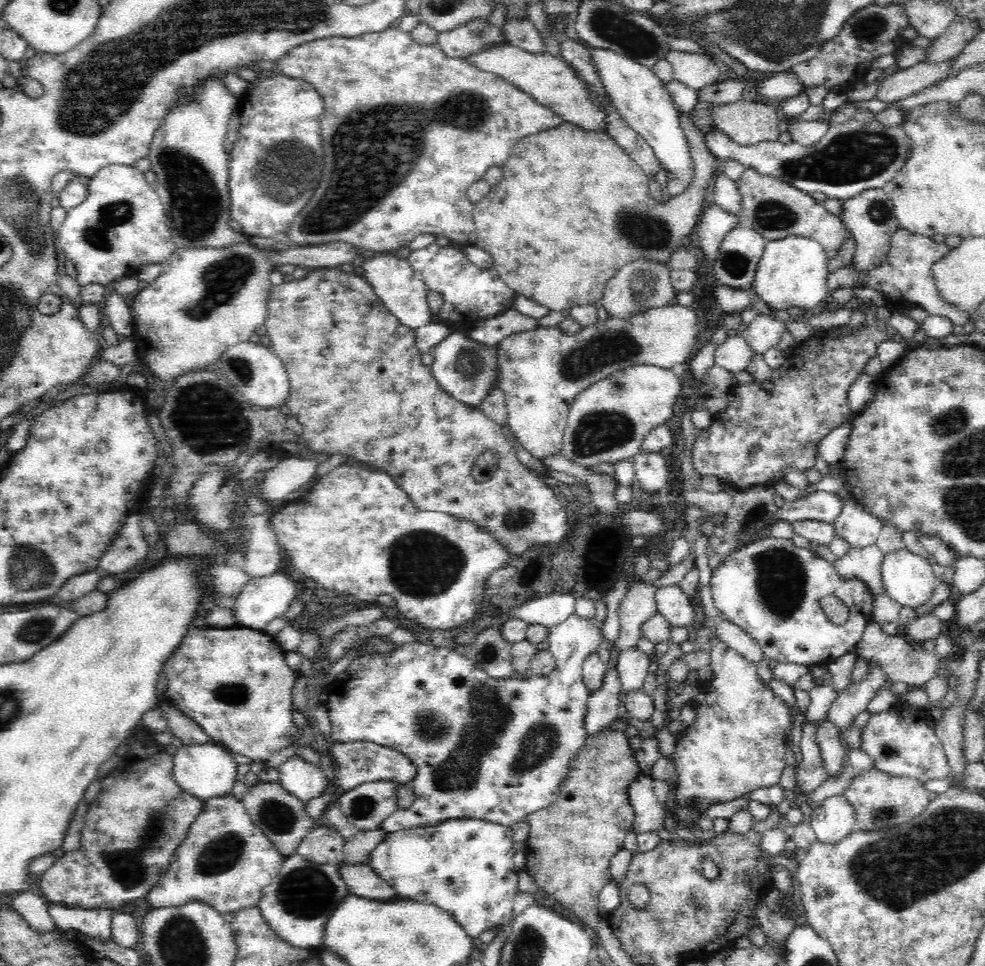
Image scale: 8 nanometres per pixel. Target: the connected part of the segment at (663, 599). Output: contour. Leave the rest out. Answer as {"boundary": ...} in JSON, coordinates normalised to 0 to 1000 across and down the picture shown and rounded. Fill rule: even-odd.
{"boundary":[[[689,605],[672,607],[666,613],[667,634],[676,639],[681,648],[699,650],[706,643],[707,635],[696,614]]]}

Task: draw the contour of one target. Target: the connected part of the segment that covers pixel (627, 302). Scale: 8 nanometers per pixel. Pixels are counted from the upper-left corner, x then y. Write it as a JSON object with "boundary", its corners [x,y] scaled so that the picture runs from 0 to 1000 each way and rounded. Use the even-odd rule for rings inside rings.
{"boundary":[[[648,267],[638,271],[623,284],[614,296],[610,307],[611,317],[621,329],[640,329],[642,325],[650,325],[654,321],[678,317],[687,301],[680,292],[680,278],[676,273],[670,273],[657,267]]]}

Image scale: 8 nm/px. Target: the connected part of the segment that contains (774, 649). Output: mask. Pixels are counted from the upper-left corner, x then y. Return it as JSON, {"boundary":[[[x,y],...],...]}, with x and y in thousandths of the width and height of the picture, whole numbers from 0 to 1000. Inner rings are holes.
{"boundary":[[[774,556],[739,575],[722,595],[722,616],[729,631],[740,643],[752,648],[774,671],[777,682],[823,688],[841,687],[860,676],[868,676],[878,648],[885,642],[886,615],[871,598],[857,599],[841,580],[822,568],[811,567],[804,558]],[[850,617],[862,629],[862,639],[855,647],[845,645],[832,625],[834,619]]]}

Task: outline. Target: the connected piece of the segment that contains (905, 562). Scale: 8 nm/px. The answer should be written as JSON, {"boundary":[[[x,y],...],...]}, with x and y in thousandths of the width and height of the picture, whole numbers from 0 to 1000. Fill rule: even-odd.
{"boundary":[[[920,567],[898,573],[894,597],[898,614],[918,629],[940,625],[952,604],[942,579]]]}

